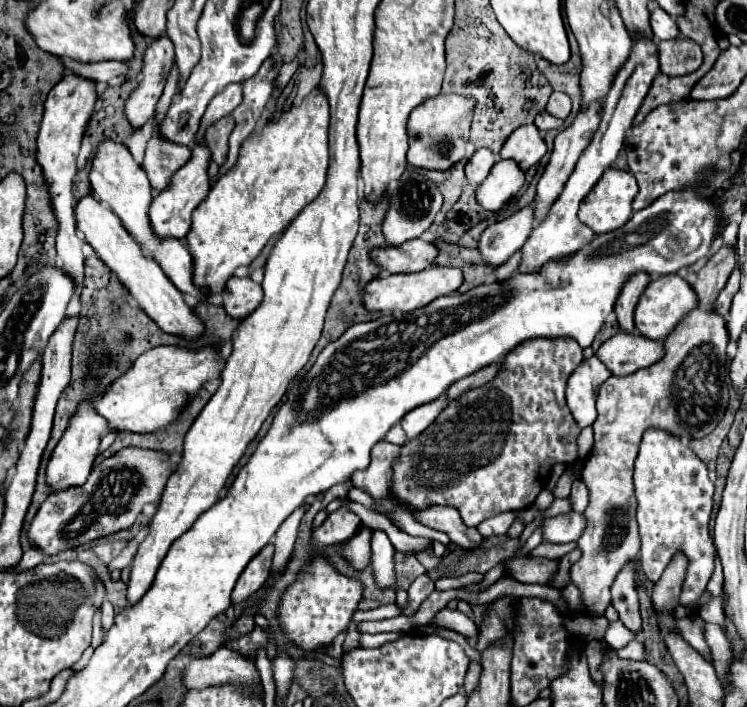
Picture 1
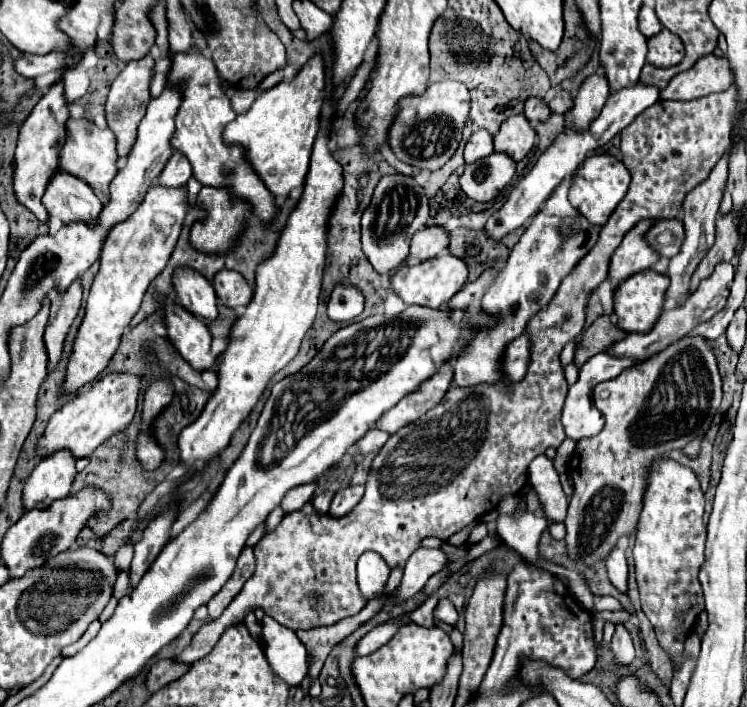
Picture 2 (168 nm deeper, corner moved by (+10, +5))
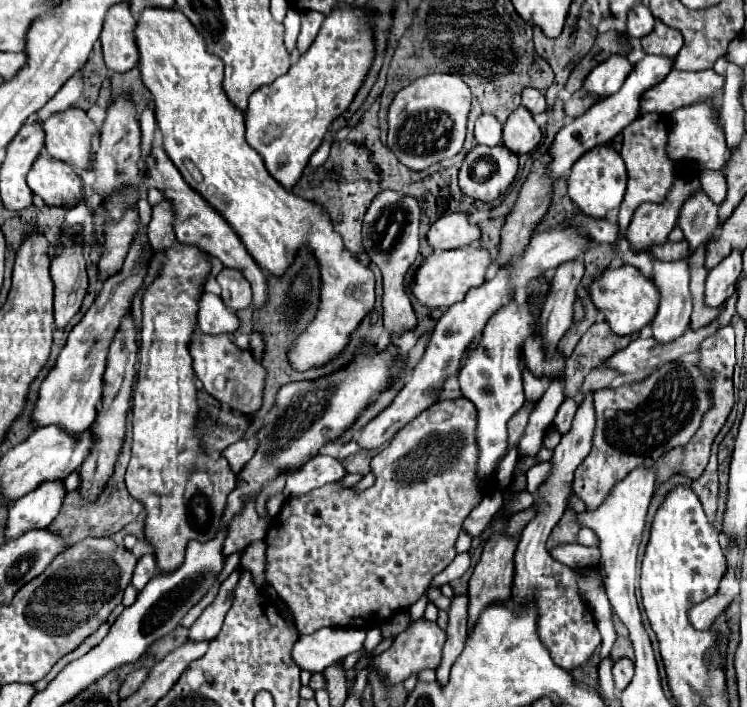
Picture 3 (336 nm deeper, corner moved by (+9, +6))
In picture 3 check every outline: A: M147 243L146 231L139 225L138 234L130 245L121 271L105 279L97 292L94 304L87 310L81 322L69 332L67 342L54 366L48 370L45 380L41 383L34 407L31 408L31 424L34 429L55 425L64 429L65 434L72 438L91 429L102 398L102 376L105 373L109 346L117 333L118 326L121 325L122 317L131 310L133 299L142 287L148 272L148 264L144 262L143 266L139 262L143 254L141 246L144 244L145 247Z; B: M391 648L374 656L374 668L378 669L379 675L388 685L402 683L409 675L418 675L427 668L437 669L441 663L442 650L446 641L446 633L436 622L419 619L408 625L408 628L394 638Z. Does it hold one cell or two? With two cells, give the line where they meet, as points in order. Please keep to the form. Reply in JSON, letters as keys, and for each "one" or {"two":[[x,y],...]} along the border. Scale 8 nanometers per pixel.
{"A":"one","B":"one"}

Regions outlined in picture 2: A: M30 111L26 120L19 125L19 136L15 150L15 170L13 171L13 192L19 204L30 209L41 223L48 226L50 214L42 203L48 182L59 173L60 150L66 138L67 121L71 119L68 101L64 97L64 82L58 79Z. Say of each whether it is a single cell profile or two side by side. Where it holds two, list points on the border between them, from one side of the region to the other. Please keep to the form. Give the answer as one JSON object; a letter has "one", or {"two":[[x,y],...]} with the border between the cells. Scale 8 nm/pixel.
{"A":"one"}

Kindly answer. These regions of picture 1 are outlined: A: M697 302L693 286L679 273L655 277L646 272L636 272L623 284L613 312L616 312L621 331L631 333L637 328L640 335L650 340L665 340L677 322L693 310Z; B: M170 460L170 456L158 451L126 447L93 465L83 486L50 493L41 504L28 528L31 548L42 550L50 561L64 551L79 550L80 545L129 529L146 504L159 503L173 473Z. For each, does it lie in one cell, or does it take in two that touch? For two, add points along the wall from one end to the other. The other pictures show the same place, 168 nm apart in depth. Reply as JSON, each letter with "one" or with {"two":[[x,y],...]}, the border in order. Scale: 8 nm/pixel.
{"A":{"two":[[652,276],[639,296],[634,308],[633,323],[635,327]]},"B":"one"}

